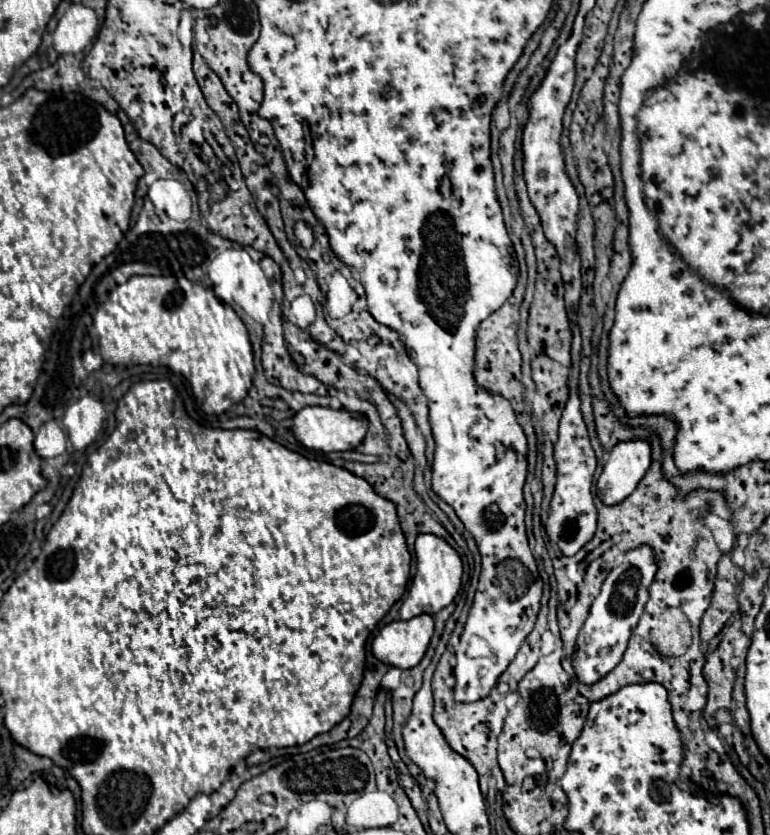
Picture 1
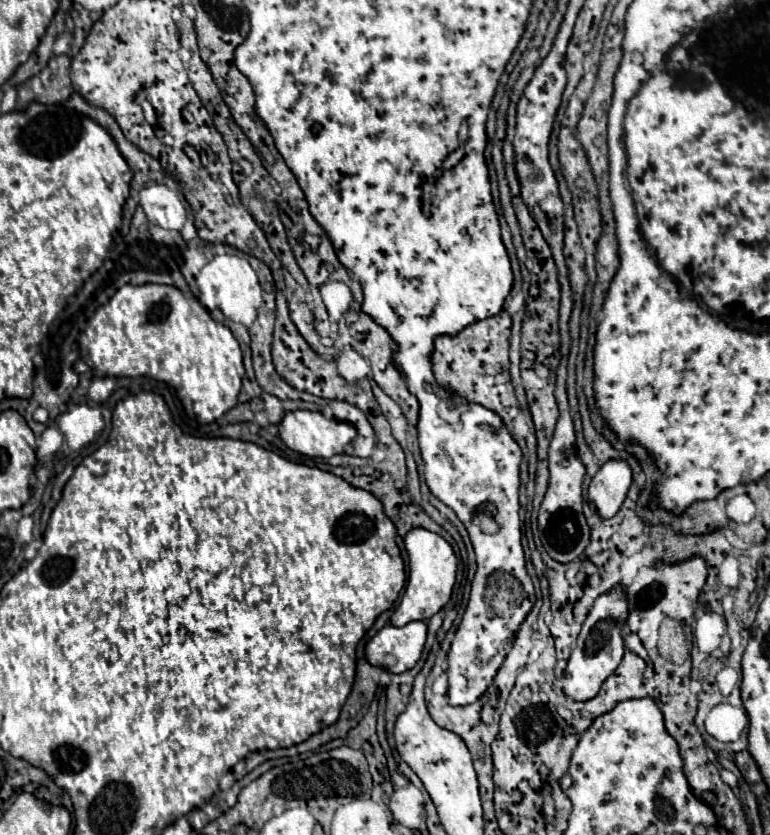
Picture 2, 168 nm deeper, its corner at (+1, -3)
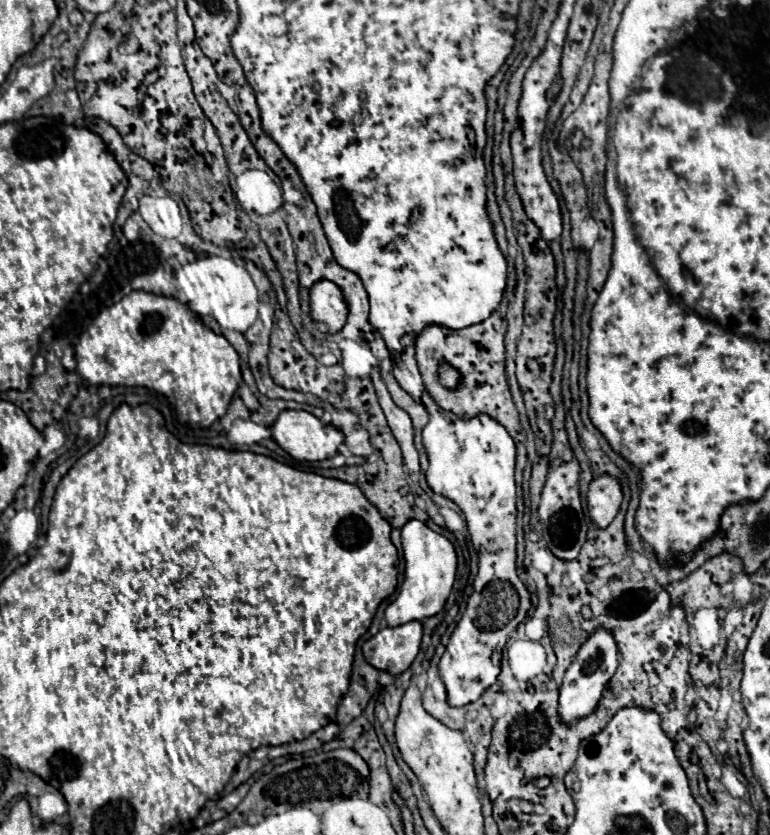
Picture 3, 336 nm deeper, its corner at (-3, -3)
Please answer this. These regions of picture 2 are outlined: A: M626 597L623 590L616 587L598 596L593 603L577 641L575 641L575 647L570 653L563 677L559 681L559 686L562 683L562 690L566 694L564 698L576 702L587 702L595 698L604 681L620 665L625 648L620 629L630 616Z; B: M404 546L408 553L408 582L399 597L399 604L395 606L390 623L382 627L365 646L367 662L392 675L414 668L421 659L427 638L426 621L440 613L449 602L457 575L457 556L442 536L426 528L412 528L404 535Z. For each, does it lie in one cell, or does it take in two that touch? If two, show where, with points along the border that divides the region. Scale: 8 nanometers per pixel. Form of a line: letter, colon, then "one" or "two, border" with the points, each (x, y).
A: one
B: two, border (425, 622), (423, 620), (415, 620), (403, 626), (390, 623)

